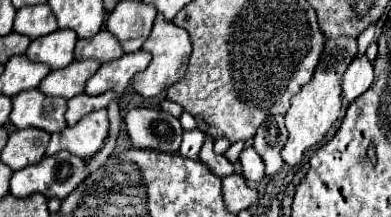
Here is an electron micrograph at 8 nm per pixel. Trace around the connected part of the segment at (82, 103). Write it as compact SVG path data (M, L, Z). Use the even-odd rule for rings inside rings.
M105 92L105 94L99 94L99 96L79 94L79 96L69 98L69 100L67 100L67 112L65 112L67 126L77 124L85 114L89 114L89 112L93 112L93 110L105 108L111 100L113 100L113 94L111 94L111 92Z

